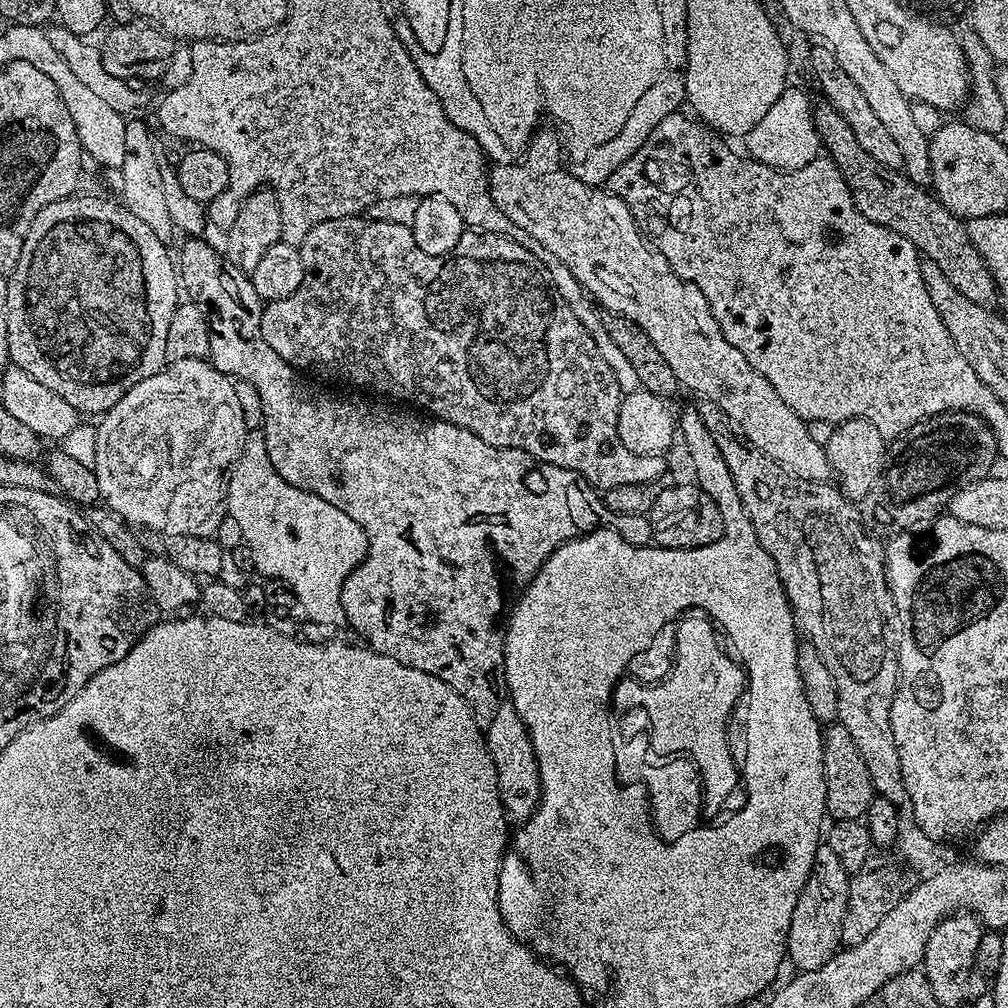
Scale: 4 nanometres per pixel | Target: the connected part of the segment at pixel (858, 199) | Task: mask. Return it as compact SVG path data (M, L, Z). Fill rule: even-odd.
M824 102L821 105L821 108L819 105L812 109L818 138L827 159L834 161L844 175L857 210L870 218L870 222L878 222L878 226L886 226L902 234L902 238L909 240L925 261L936 264L938 270L942 270L946 282L950 282L958 294L966 294L966 298L975 304L991 305L996 296L996 280L984 261L985 253L972 241L968 224L946 210L946 206L942 206L927 187L915 184L903 171L883 168L874 162L874 158L858 146L858 138L854 138L854 130L850 130L846 118L842 118L831 104Z

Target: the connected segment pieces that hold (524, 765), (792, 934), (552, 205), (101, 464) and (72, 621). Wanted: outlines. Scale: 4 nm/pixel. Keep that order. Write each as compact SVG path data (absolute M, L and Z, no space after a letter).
M511 702L501 703L500 709L492 715L486 724L486 739L494 770L498 774L500 801L504 815L516 822L523 822L532 817L532 811L540 804L540 775L534 746L522 718L514 710Z
M826 846L817 847L806 882L798 894L794 916L790 918L786 956L789 961L792 959L793 969L813 972L836 955L840 944L842 914L846 914L849 875L842 862L838 862L834 850Z
M537 131L530 141L532 160L525 164L500 162L497 163L500 164L497 168L493 167L489 171L490 194L498 210L502 210L502 214L506 214L506 218L510 218L514 226L522 226L526 234L532 235L537 242L542 242L542 246L546 246L550 254L555 254L560 261L566 262L566 266L570 266L570 274L578 278L584 291L597 305L605 304L603 307L607 311L618 312L638 322L638 326L642 326L642 330L650 334L650 342L658 346L658 351L662 353L662 358L666 358L670 370L674 370L677 381L683 387L685 384L690 391L697 392L697 397L714 402L727 414L729 421L747 443L758 451L765 452L775 464L800 480L827 481L832 476L828 456L824 453L824 446L809 437L805 421L794 410L790 410L790 406L786 406L786 402L778 398L778 390L774 390L774 386L770 386L770 382L766 382L766 378L762 378L762 374L758 374L758 370L754 370L754 366L746 362L746 354L742 354L742 350L738 350L725 338L700 287L683 280L666 262L664 255L650 246L644 233L636 225L626 202L603 187L578 179L566 164L564 168L560 161L562 140L557 136L552 132Z
M174 360L155 372L150 378L138 382L112 407L109 412L99 417L100 424L95 425L96 445L92 468L98 478L100 500L110 510L114 510L122 519L136 528L153 528L165 536L211 536L218 533L218 522L226 514L226 481L229 471L244 447L246 429L242 418L242 409L234 394L233 377L220 372L208 360Z
M32 490L28 493L28 501L31 509L37 515L38 534L34 534L34 548L32 550L32 561L36 561L36 572L46 572L50 579L50 603L56 608L56 612L60 612L60 628L64 628L64 632L68 632L68 636L64 636L64 644L96 644L96 648L100 648L100 652L104 652L104 665L109 668L114 662L118 662L122 658L126 658L126 654L140 640L140 637L148 631L149 627L158 620L158 609L156 603L150 598L150 594L146 590L146 582L144 575L139 568L130 566L130 562L125 562L118 554L114 554L114 546L110 546L110 542L106 542L100 537L94 529L88 525L88 521L84 519L83 511L77 510L67 499L61 498L59 495L51 493L40 493L38 490Z

